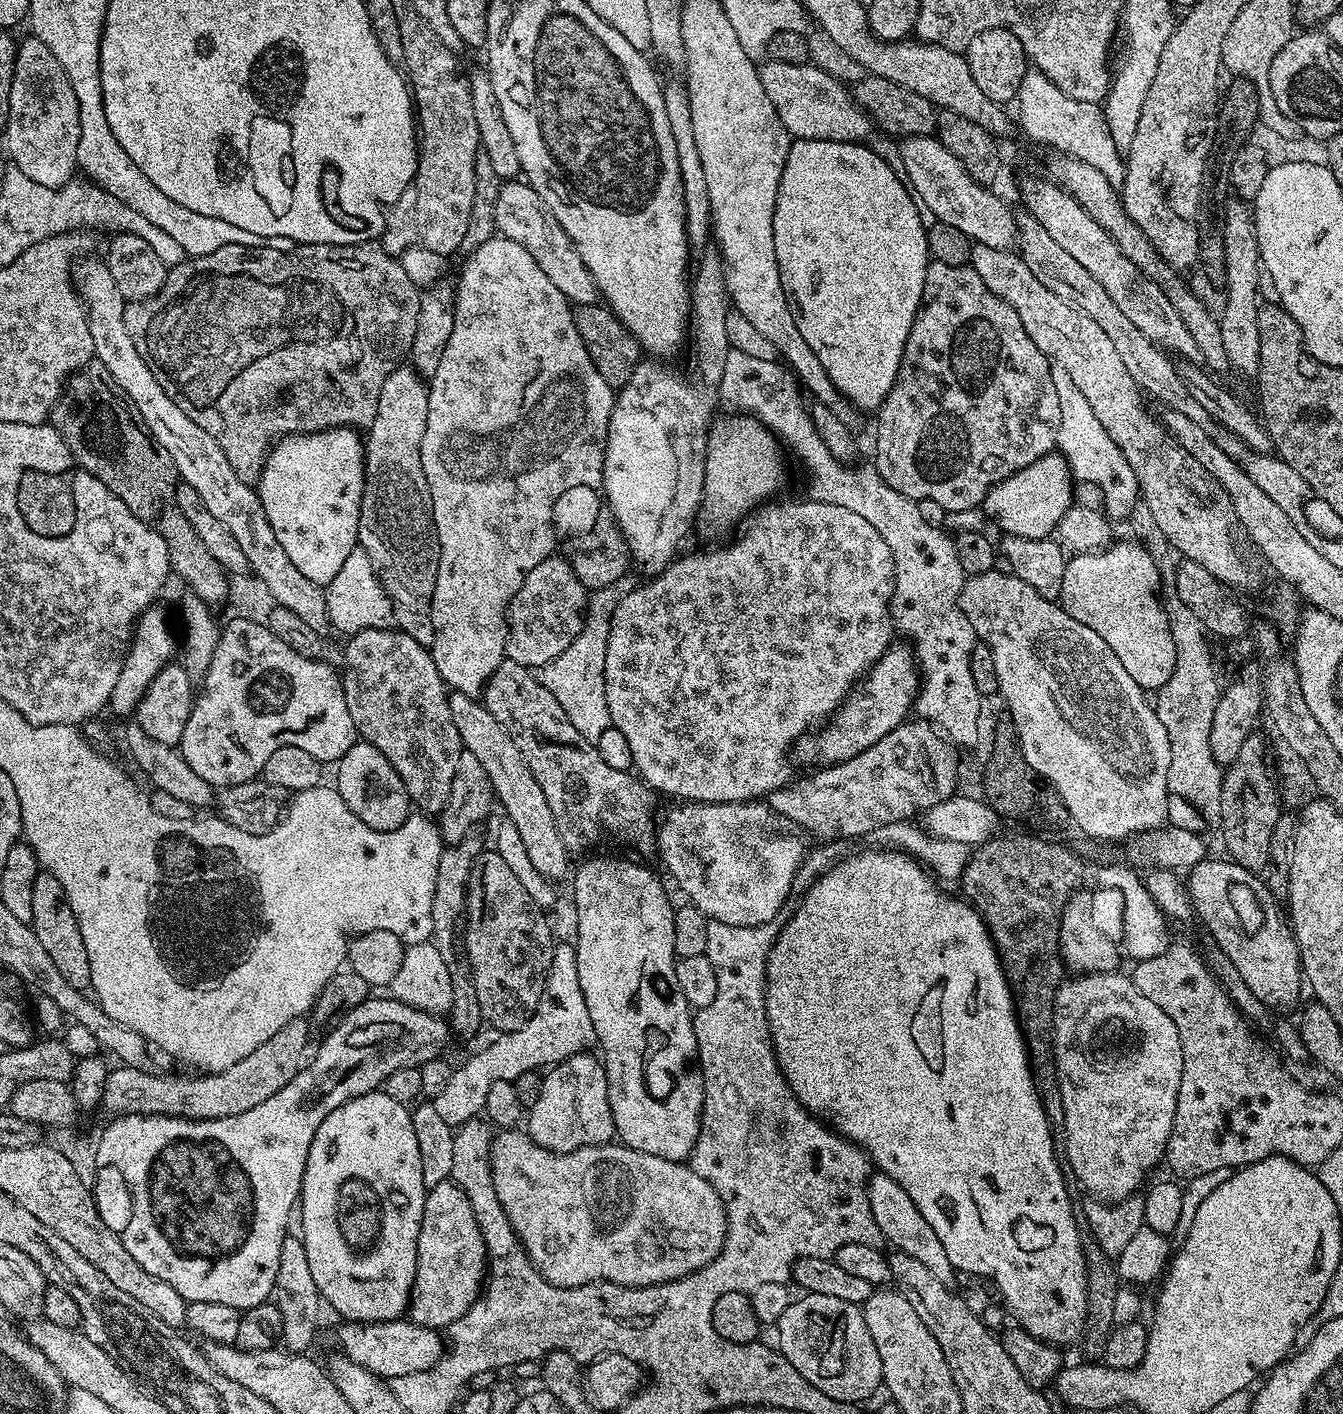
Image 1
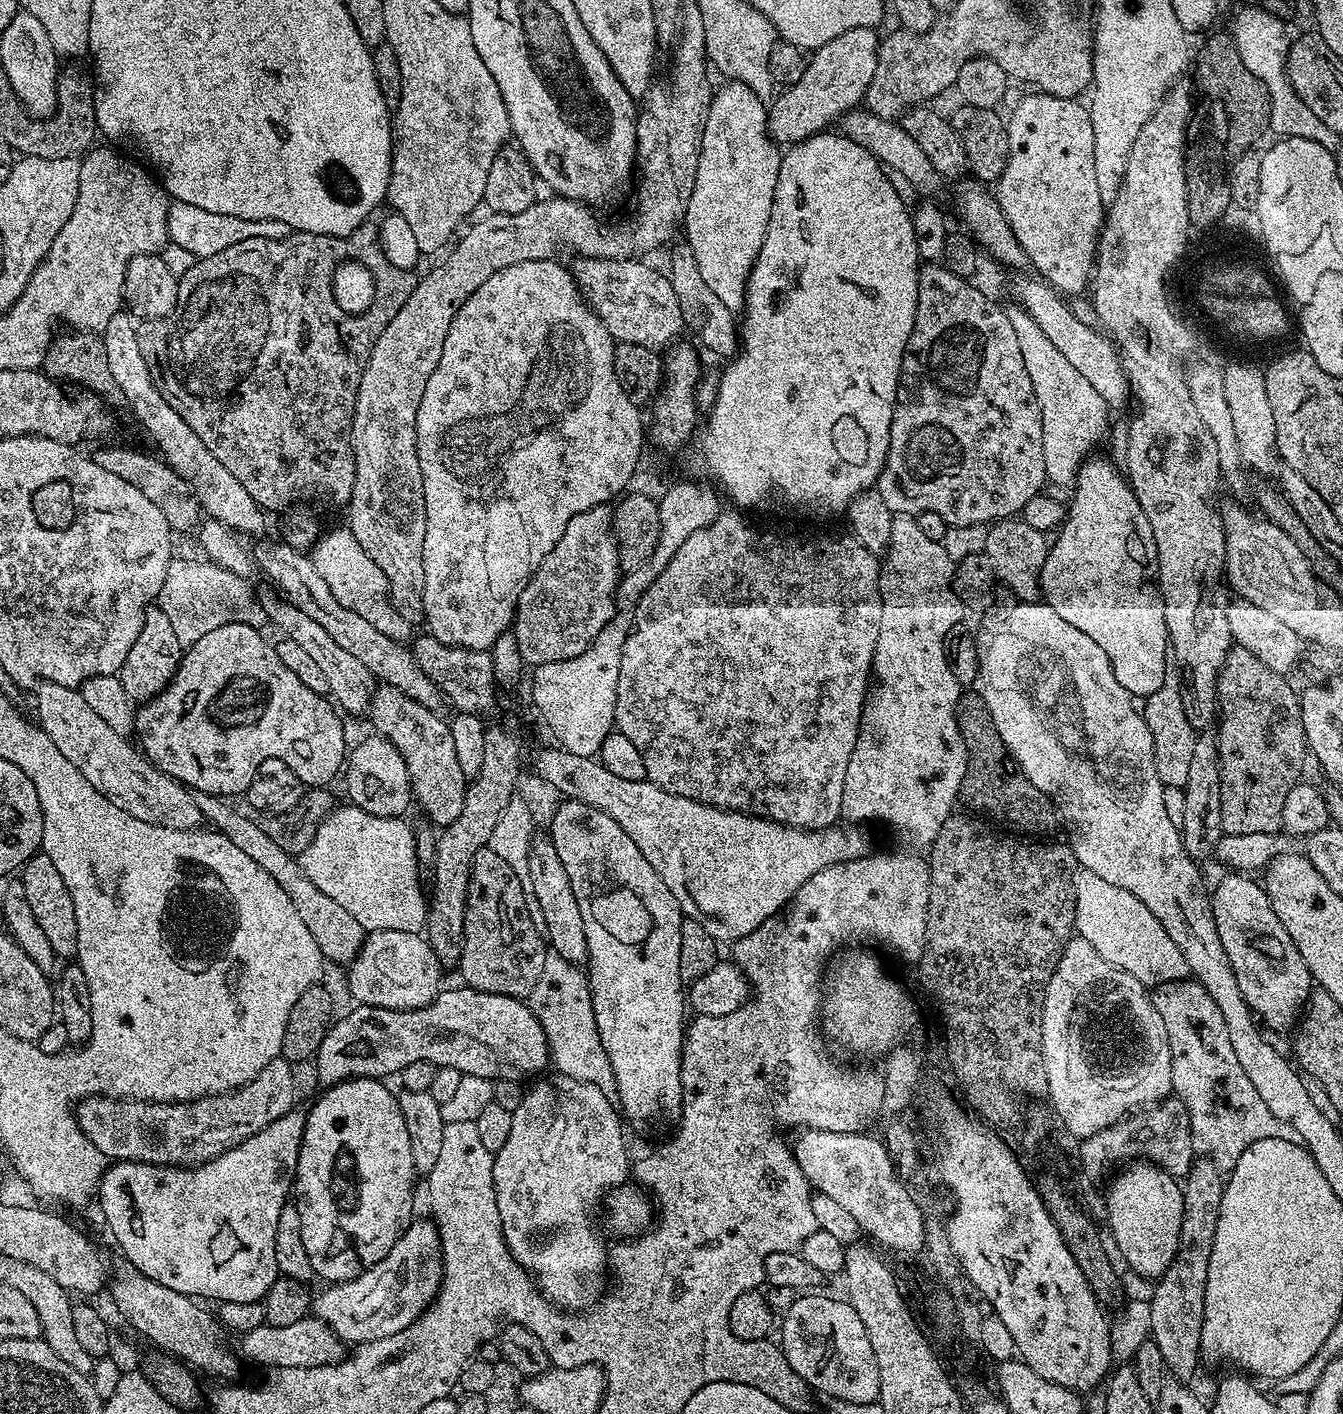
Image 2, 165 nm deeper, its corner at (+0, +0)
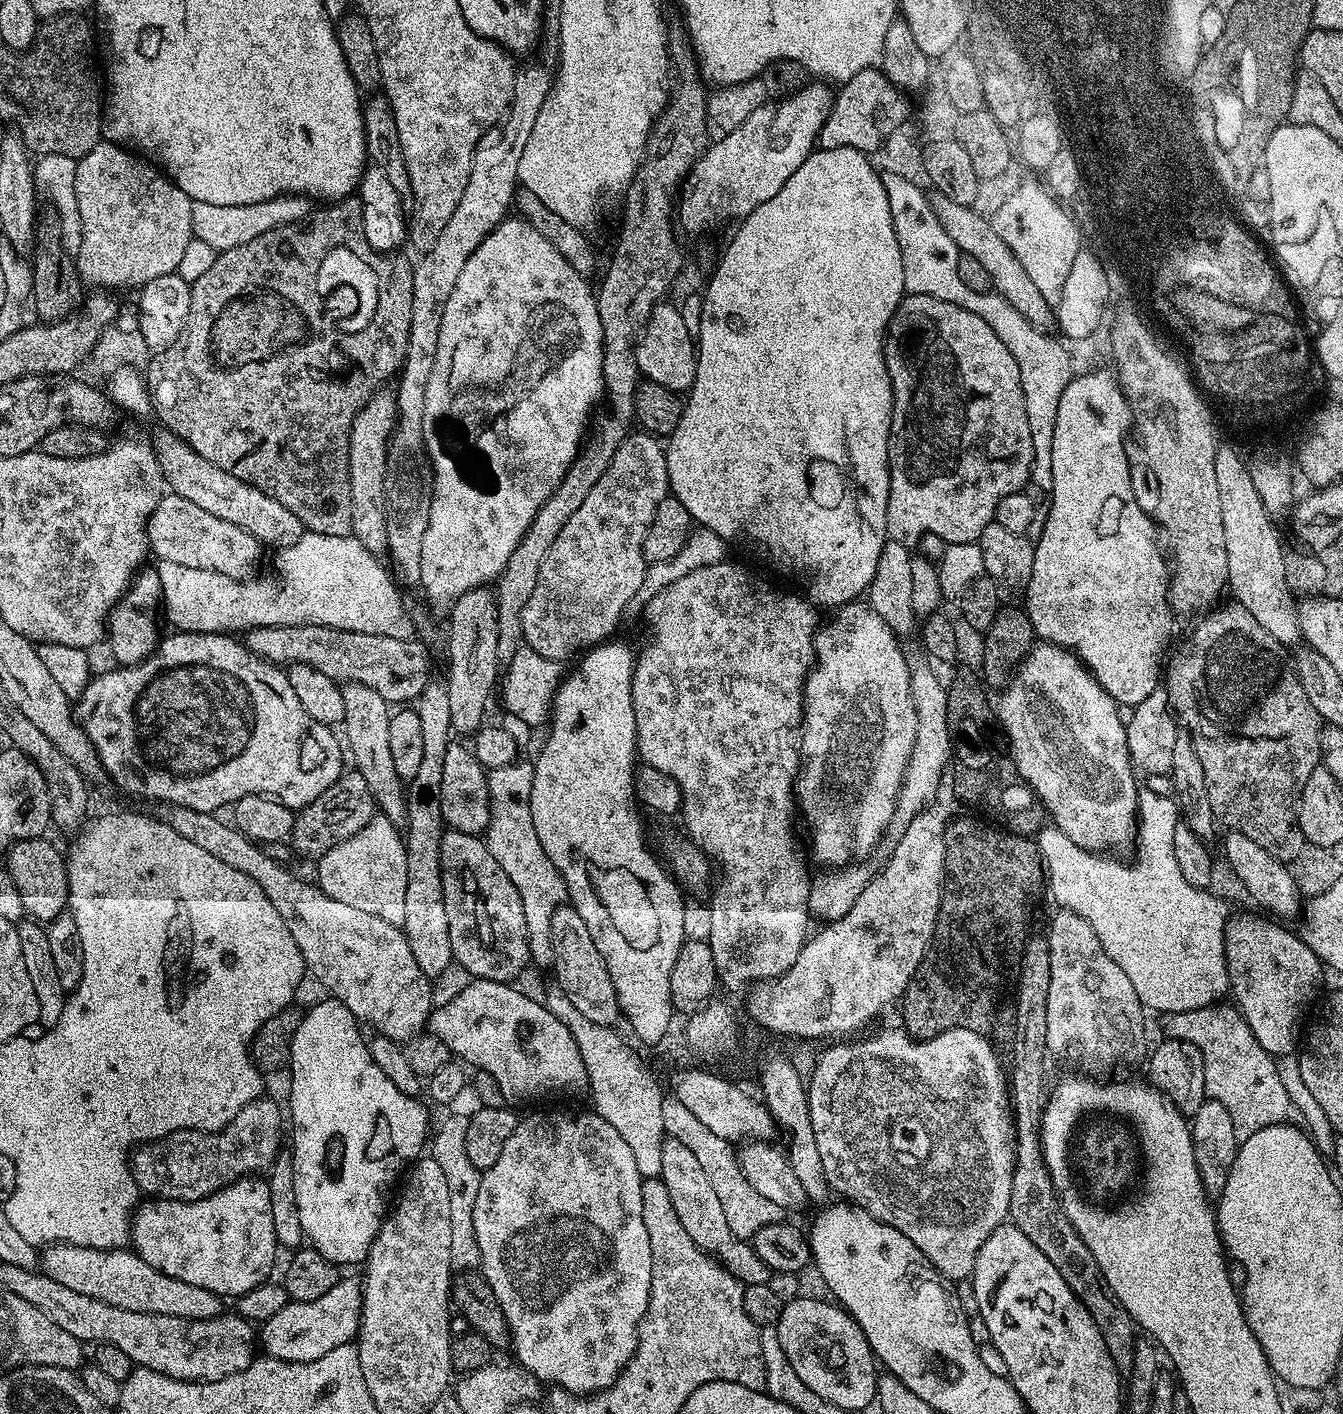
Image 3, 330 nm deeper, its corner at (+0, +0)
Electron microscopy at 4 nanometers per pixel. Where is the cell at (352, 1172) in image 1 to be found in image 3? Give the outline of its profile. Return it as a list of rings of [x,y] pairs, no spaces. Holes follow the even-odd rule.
[[[327,999],[305,1011],[302,1026],[298,1026],[298,1034],[294,1034],[290,1061],[292,1089],[288,1092],[288,1104],[292,1107],[292,1116],[290,1112],[290,1140],[292,1136],[290,1155],[294,1166],[294,1200],[298,1202],[298,1219],[302,1221],[305,1237],[310,1241],[311,1247],[321,1252],[329,1262],[337,1266],[345,1266],[344,1264],[356,1264],[359,1260],[360,1263],[367,1261],[368,1252],[372,1249],[374,1238],[380,1232],[380,1225],[383,1224],[386,1209],[389,1207],[388,1191],[391,1190],[392,1183],[396,1180],[396,1172],[402,1171],[404,1167],[407,1169],[421,1155],[419,1152],[423,1146],[425,1149],[430,1128],[428,1132],[427,1126],[424,1125],[424,1108],[419,1104],[421,1101],[402,1094],[402,1090],[398,1090],[398,1086],[394,1086],[394,1082],[390,1082],[390,1078],[386,1078],[386,1074],[382,1074],[382,1070],[378,1070],[378,1066],[372,1060],[366,1040],[360,1037],[361,1025],[355,1014],[340,1000]]]

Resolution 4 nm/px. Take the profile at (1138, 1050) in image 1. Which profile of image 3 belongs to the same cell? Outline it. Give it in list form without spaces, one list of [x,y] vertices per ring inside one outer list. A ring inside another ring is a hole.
[[[1060,910],[1057,913],[1052,920],[1052,929],[1047,929],[1046,932],[1050,946],[1050,998],[1046,1002],[1046,1038],[1049,1049],[1054,1053],[1062,1051],[1063,1048],[1069,1048],[1070,1051],[1076,1052],[1078,1063],[1092,1064],[1092,1068],[1096,1072],[1104,1072],[1107,1068],[1114,1067],[1115,1064],[1132,1064],[1135,1060],[1140,1059],[1143,1061],[1146,1056],[1143,1016],[1145,1013],[1142,1011],[1138,994],[1134,994],[1134,986],[1130,983],[1130,978],[1126,978],[1126,974],[1118,967],[1118,962],[1114,962],[1114,958],[1110,958],[1110,954],[1106,954],[1106,950],[1102,950],[1102,942],[1098,942],[1098,934],[1094,934],[1094,926],[1090,926],[1090,922],[1086,922],[1086,918],[1067,910]]]

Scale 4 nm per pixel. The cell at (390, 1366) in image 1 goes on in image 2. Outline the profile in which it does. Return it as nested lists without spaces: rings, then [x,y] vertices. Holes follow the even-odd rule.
[[[305,1318],[293,1322],[290,1326],[270,1326],[265,1322],[262,1326],[258,1326],[258,1330],[243,1333],[239,1340],[239,1355],[245,1361],[254,1360],[261,1364],[264,1370],[326,1366],[338,1363],[346,1355],[344,1341],[336,1337],[334,1330],[330,1330],[330,1326],[315,1318]]]

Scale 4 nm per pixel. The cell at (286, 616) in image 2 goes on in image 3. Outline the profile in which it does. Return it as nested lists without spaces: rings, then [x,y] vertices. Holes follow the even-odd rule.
[[[345,683],[342,688],[342,702],[344,703],[344,722],[342,734],[350,734],[346,741],[346,748],[352,751],[355,771],[366,778],[366,786],[370,786],[370,794],[376,800],[376,807],[389,818],[407,817],[406,786],[398,786],[400,776],[394,770],[394,758],[390,755],[390,705],[378,694],[378,690],[370,690],[361,684]]]

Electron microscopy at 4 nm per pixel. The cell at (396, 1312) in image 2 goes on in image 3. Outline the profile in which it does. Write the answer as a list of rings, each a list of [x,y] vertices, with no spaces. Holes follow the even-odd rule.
[[[345,1275],[337,1284],[330,1286],[322,1298],[314,1298],[314,1302],[294,1300],[278,1310],[278,1314],[274,1314],[274,1318],[267,1320],[259,1329],[259,1343],[271,1359],[314,1362],[314,1358],[322,1358],[322,1354],[330,1354],[330,1350],[338,1350],[338,1346],[351,1344],[357,1339],[363,1305],[361,1281]]]

